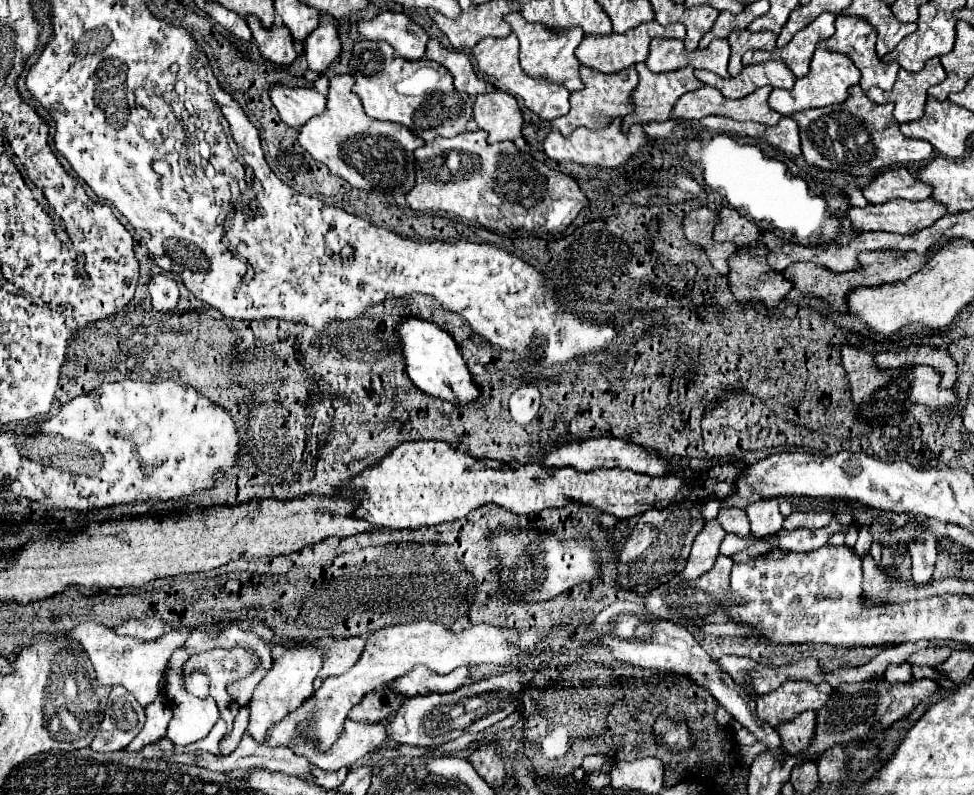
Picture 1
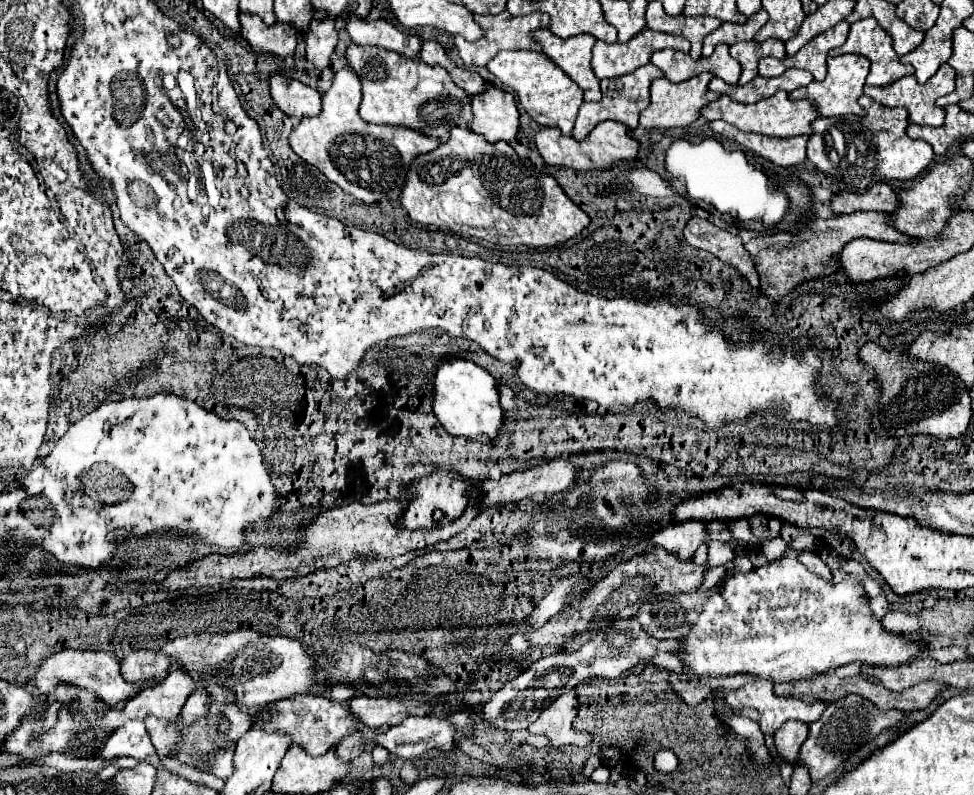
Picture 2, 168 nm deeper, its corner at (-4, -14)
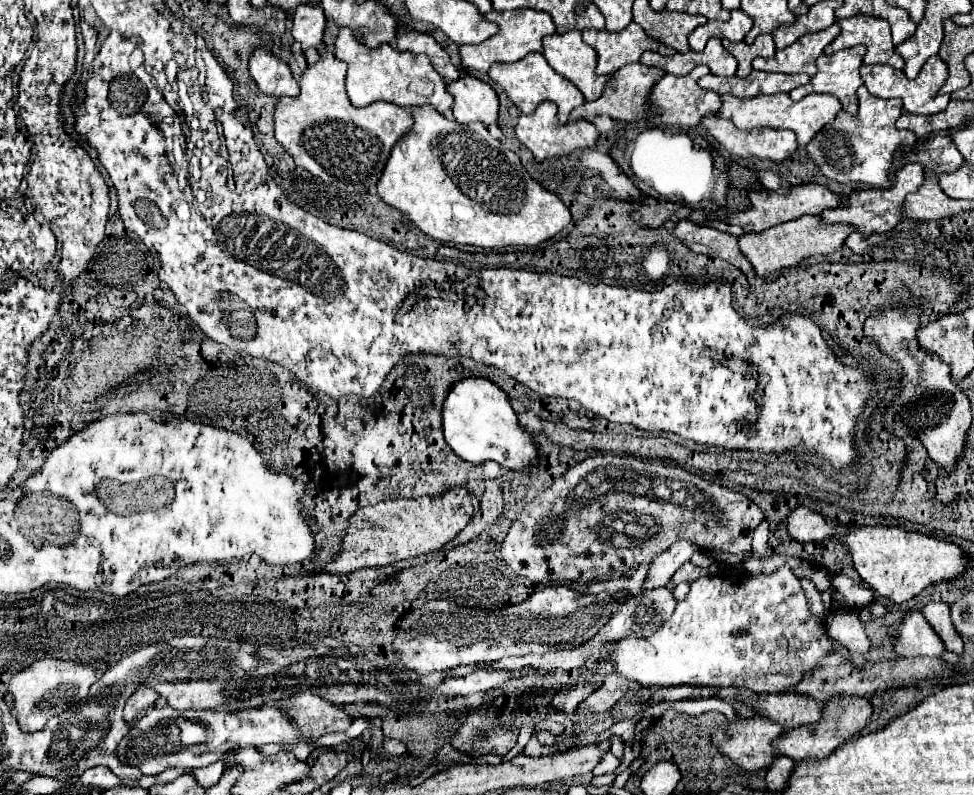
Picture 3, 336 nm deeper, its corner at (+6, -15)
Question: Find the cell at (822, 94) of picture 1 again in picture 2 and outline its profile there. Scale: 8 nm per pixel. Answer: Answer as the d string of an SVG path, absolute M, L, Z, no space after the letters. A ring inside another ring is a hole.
M841 55L827 57L827 77L823 81L813 81L807 87L795 89L789 93L789 99L811 99L819 117L835 117L835 115L863 115L865 111L859 107L857 99L863 95L865 77L869 73L869 61L859 55Z

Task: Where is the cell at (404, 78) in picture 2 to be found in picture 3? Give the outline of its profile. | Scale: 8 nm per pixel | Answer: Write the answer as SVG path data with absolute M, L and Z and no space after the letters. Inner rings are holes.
M339 28L335 40L335 56L349 66L347 94L353 106L367 106L375 100L385 100L403 108L429 104L441 114L453 106L453 96L445 90L445 80L435 72L425 54L413 56L411 52L399 52L391 44L381 44L381 48L367 48L351 28Z

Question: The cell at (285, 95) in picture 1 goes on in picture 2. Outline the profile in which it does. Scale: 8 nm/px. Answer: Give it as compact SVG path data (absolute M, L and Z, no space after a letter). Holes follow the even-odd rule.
M273 75L269 79L269 85L271 85L273 101L287 117L299 121L305 117L319 115L321 93L317 93L315 89L295 79L285 79L281 75Z

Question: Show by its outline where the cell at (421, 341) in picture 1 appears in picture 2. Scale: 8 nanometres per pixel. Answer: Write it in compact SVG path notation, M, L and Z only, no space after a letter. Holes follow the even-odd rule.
M441 359L439 361L437 371L433 375L433 413L439 419L439 423L447 429L447 433L457 435L457 437L471 437L481 443L491 443L503 423L503 409L499 405L495 379L485 369L481 369L479 365L467 359Z

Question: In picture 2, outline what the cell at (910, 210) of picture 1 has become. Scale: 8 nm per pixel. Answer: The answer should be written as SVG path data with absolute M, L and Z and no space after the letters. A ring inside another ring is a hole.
M857 211L851 215L837 215L833 219L815 219L807 231L801 231L795 235L793 233L755 235L753 239L745 243L745 249L751 253L755 269L759 273L761 295L767 295L773 301L779 301L803 281L813 281L813 279L835 273L835 267L837 267L835 257L841 253L841 249L849 241L859 239L859 237L869 237L877 241L893 241L893 243L907 243L909 239L909 235L903 235L901 231L895 231L895 227L891 227L889 213Z

